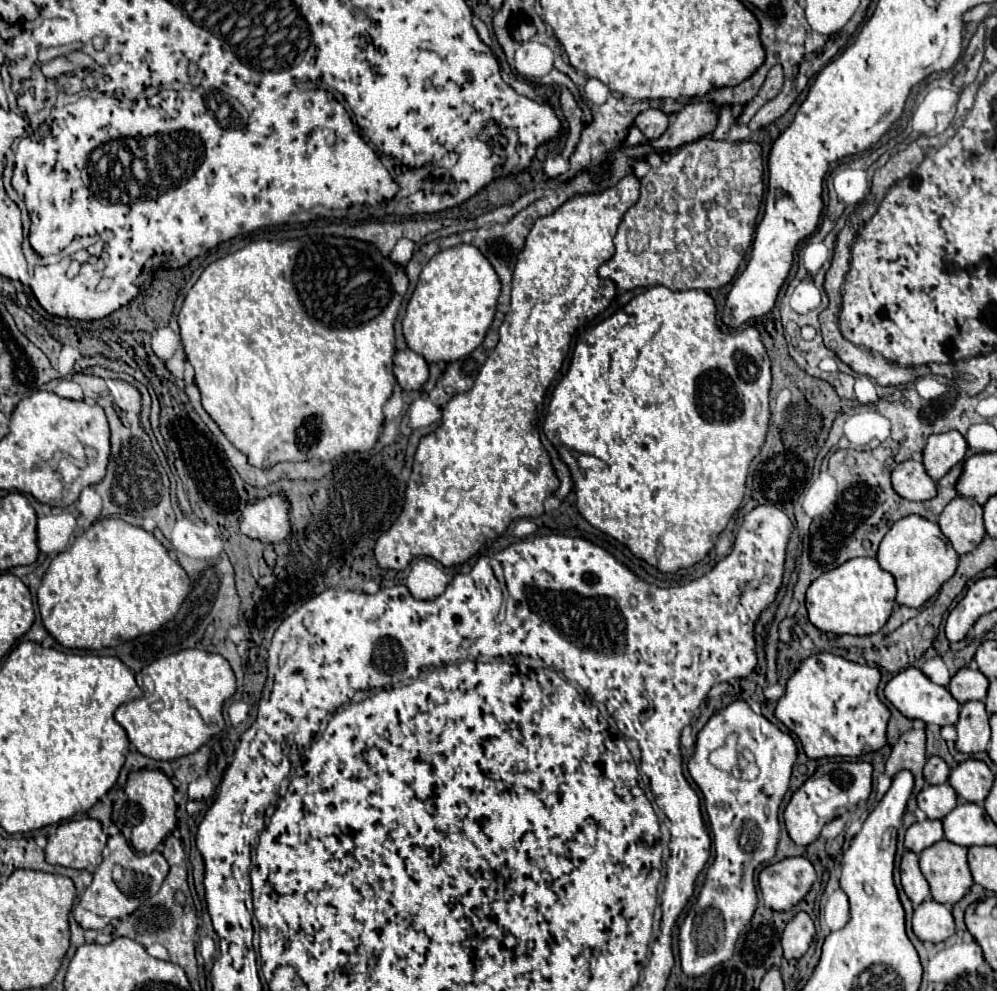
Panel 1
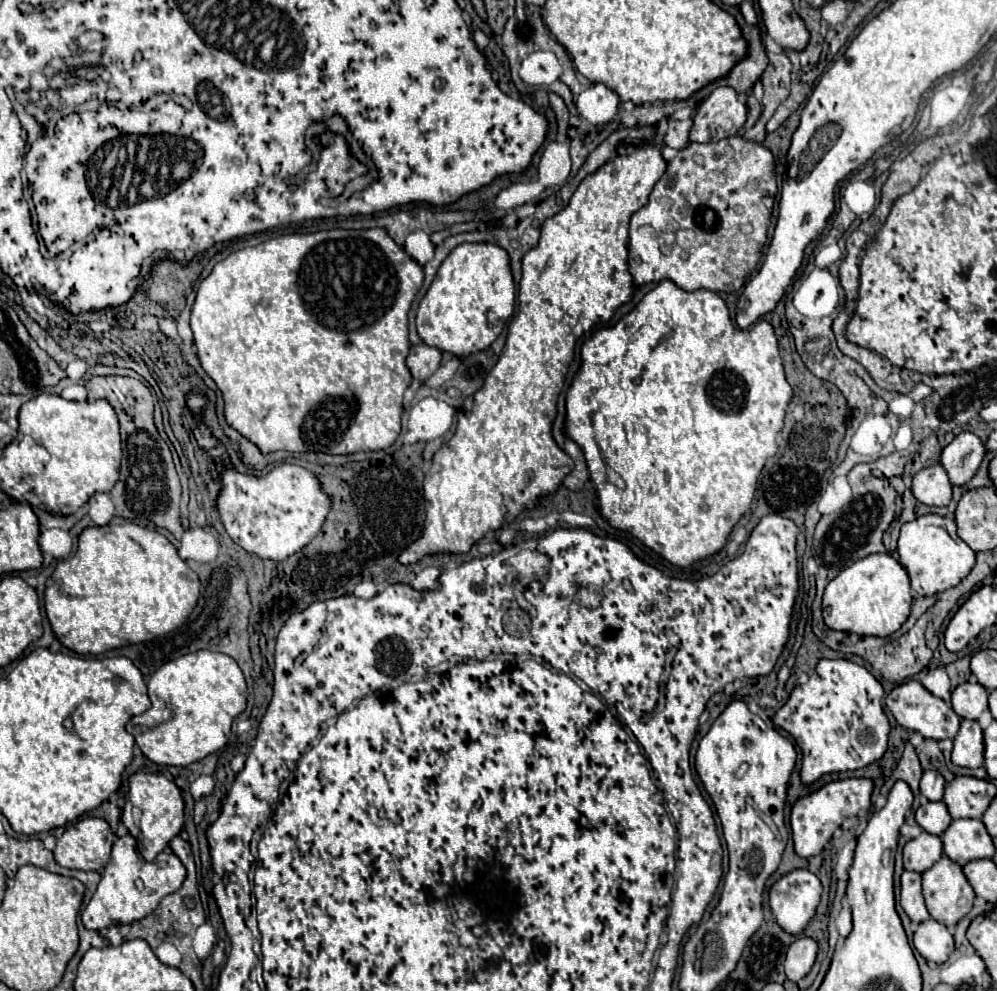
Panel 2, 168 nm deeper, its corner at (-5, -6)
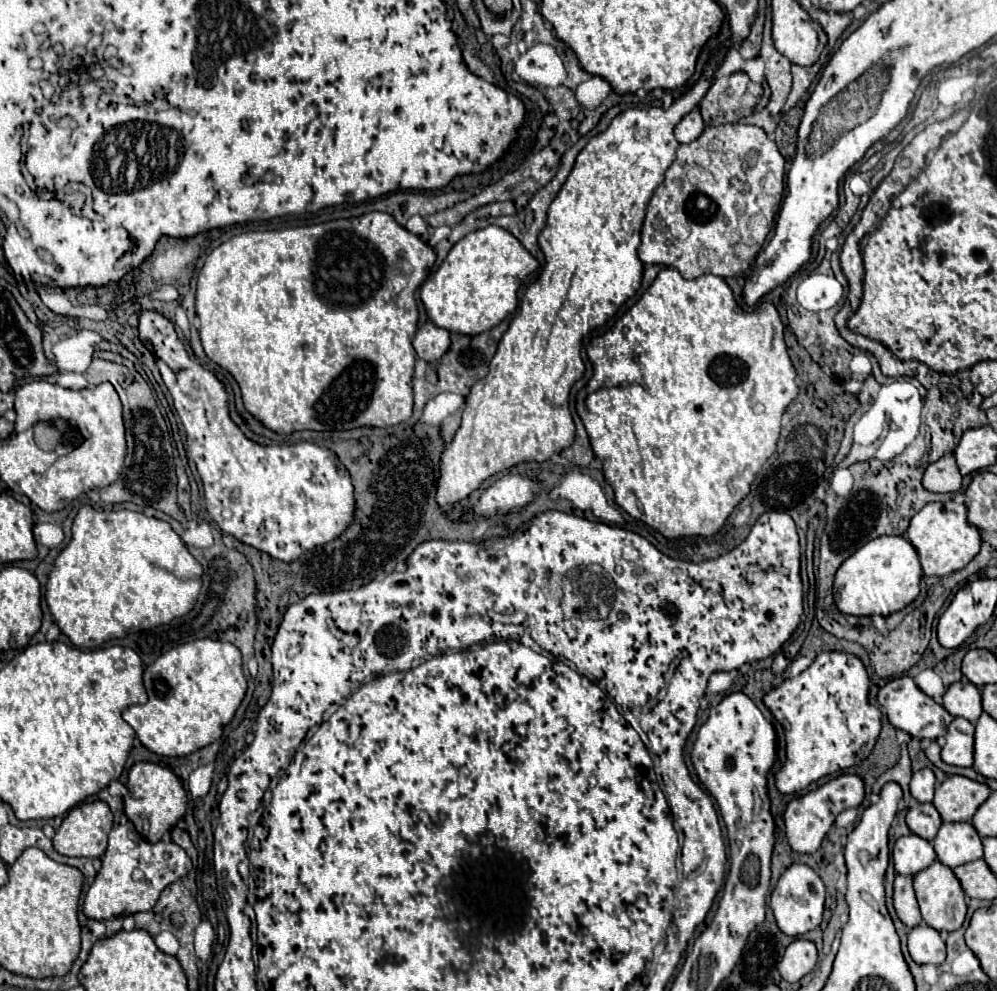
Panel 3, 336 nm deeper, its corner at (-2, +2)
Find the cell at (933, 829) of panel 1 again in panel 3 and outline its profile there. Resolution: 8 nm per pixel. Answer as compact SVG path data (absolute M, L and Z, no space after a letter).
M917 834L901 836L893 846L893 862L897 874L909 874L915 876L919 870L927 868L935 862L937 854L933 850L933 844Z

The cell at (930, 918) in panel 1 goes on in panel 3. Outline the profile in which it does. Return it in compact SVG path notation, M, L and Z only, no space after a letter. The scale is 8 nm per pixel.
M921 922L907 934L909 954L917 964L941 964L945 960L945 940L929 924Z

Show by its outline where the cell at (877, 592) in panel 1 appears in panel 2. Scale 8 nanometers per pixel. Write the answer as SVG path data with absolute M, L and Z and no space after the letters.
M870 554L844 568L824 592L824 622L832 630L860 636L890 636L908 618L912 588L906 568L892 554Z

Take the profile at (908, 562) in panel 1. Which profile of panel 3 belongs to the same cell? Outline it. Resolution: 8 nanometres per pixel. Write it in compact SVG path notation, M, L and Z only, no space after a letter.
M931 502L923 506L909 522L905 538L913 544L919 554L919 562L925 576L949 576L961 568L965 568L979 552L981 534L977 528L967 524L967 508L965 504L949 502Z

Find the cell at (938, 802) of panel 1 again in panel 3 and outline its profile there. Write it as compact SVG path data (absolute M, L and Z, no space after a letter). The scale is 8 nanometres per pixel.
M917 804L907 812L907 826L911 828L913 834L925 840L933 840L941 822L943 822L941 814L933 804Z

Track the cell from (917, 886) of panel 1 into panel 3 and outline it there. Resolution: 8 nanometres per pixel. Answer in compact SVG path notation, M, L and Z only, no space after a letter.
M899 874L895 878L895 892L893 892L893 904L897 910L897 916L901 918L901 922L907 928L913 928L917 924L921 924L921 910L915 898L915 890L913 890L913 876L903 876Z

